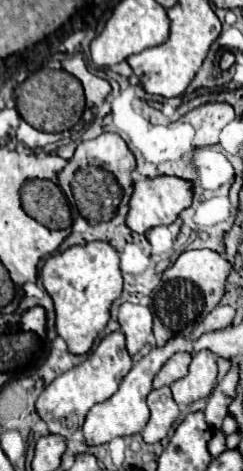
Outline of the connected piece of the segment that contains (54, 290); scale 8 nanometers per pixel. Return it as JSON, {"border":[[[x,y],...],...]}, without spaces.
{"border":[[[92,241],[86,245],[68,247],[62,253],[54,253],[42,265],[42,285],[54,301],[56,309],[56,333],[66,341],[68,351],[74,355],[84,355],[90,351],[96,335],[106,327],[110,319],[110,305],[122,293],[122,273],[120,273],[120,257],[118,251],[106,241]]]}

